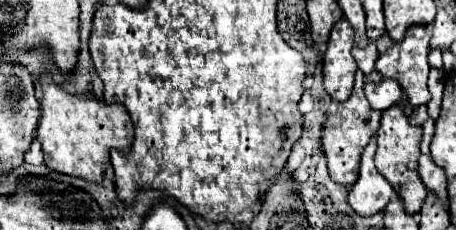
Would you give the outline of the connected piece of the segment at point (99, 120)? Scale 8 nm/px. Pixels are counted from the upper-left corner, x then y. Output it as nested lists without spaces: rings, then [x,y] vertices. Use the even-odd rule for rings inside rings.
[[[41,73],[39,85],[43,91],[41,99],[41,119],[37,127],[37,139],[43,147],[45,165],[53,171],[79,175],[83,179],[99,183],[105,173],[105,161],[109,159],[109,149],[127,151],[133,141],[133,123],[123,105],[107,105],[95,95],[69,95],[61,89],[49,73]]]

